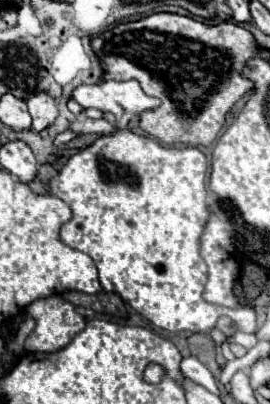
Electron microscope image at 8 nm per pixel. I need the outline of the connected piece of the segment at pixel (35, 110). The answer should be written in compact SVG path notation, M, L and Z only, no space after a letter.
M34 92L34 96L30 96L30 100L26 100L30 116L32 116L32 128L34 130L44 130L46 126L50 126L56 116L56 100L48 94L48 92Z

